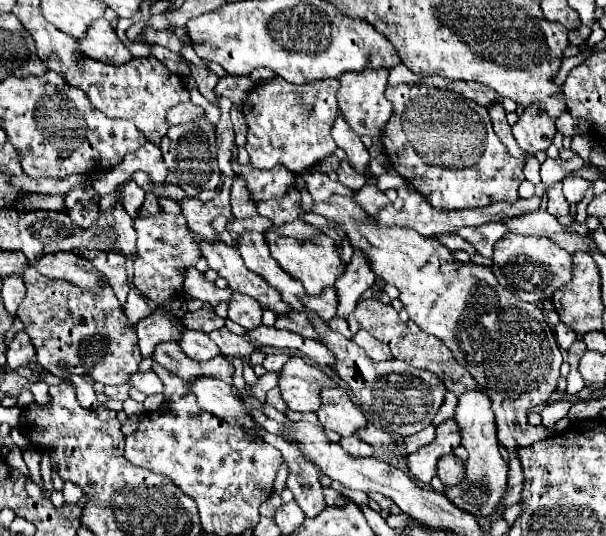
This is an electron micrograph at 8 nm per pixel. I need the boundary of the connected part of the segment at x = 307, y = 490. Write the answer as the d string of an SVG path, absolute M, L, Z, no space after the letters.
M260 430L260 434L264 434L264 440L282 452L284 462L290 466L290 476L286 484L292 490L298 506L304 510L308 518L316 518L316 514L320 514L320 510L326 508L326 500L322 496L322 486L318 480L316 466L306 462L300 450L284 442L280 436L270 434L266 430Z

